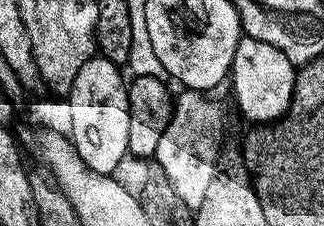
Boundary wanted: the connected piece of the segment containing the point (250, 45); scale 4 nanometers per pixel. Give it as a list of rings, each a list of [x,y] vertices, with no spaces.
[[[240,38],[237,53],[231,62],[229,84],[235,90],[235,103],[239,111],[251,125],[274,123],[286,113],[293,97],[296,64],[281,53],[281,49],[273,49],[273,45],[265,45],[265,41]]]

